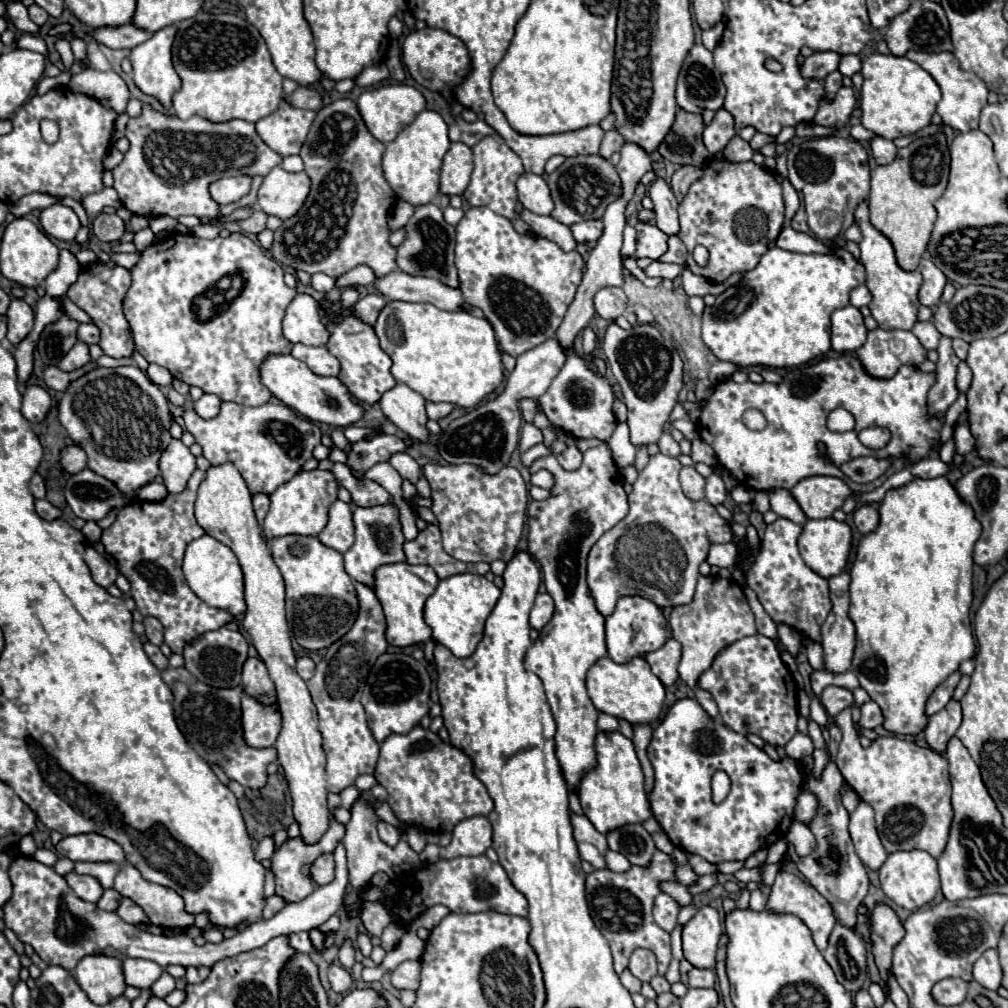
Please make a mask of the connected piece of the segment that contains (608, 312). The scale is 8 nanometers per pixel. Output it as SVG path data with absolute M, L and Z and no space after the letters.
M602 288L596 296L594 296L594 308L598 312L600 318L614 322L618 316L622 316L628 308L628 300L622 288Z

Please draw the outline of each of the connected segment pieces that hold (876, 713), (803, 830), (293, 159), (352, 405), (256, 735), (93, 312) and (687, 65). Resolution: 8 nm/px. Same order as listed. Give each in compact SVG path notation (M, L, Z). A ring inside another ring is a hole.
M870 700L860 710L862 710L862 718L860 718L862 728L876 728L876 726L882 724L882 712L880 712L876 702Z
M798 820L792 822L792 826L786 834L786 840L794 846L794 850L800 858L814 852L814 834L810 832L810 828L806 824L802 824Z
M286 156L280 166L288 172L302 172L304 170L304 162L300 156Z
M270 356L264 360L262 368L262 382L264 386L288 408L296 410L298 414L310 418L312 422L322 422L330 426L346 428L358 420L364 418L364 408L358 400L350 396L350 390L334 376L318 376L314 374L302 360L296 360L294 356Z
M242 696L242 728L248 746L274 746L280 732L280 710L276 704L262 704L258 698Z
M96 262L88 268L84 268L78 276L78 280L68 288L68 298L82 308L92 322L102 330L100 336L100 348L104 350L104 354L112 356L112 358L124 358L124 356L132 356L134 350L134 342L132 342L132 332L130 332L130 324L124 318L122 312L122 300L126 290L130 288L130 270L126 268L108 268L102 262Z
M694 44L688 52L676 88L676 102L682 110L700 114L702 110L720 110L726 88L716 72L712 52L702 44Z

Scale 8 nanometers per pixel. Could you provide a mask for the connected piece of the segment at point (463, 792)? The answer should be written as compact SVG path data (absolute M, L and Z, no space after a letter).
M422 726L402 736L388 736L380 744L374 778L388 790L388 804L396 818L418 828L452 832L460 820L488 816L494 808L484 784L474 776L472 760Z

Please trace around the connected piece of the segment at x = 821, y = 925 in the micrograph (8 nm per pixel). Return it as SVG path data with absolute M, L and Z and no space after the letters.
M780 870L778 876L776 876L776 882L772 886L772 894L768 898L768 906L766 908L772 910L772 912L778 912L778 914L794 914L794 916L802 918L802 922L810 928L818 950L820 952L826 950L828 936L830 936L830 932L832 932L834 924L836 924L836 918L832 914L832 908L830 908L828 900L816 888L812 888L806 880L794 876L794 874L786 872L786 870Z

